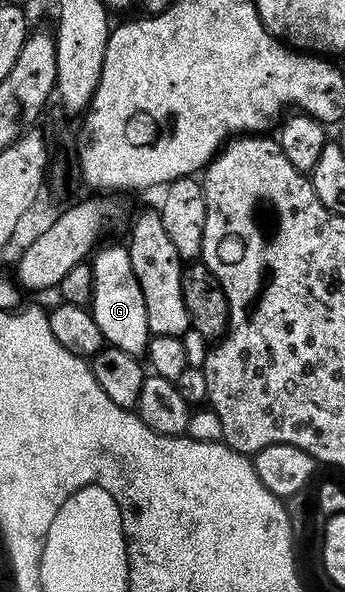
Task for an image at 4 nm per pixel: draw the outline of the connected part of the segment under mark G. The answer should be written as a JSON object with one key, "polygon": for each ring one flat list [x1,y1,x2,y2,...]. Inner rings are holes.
{"polygon":[[124,243,98,247,91,257,93,266,93,298,91,311,95,326,99,326,102,341,110,348,127,350,127,354,141,358,148,353,150,330,147,326,147,302,139,290,139,278,131,270,131,258]]}

